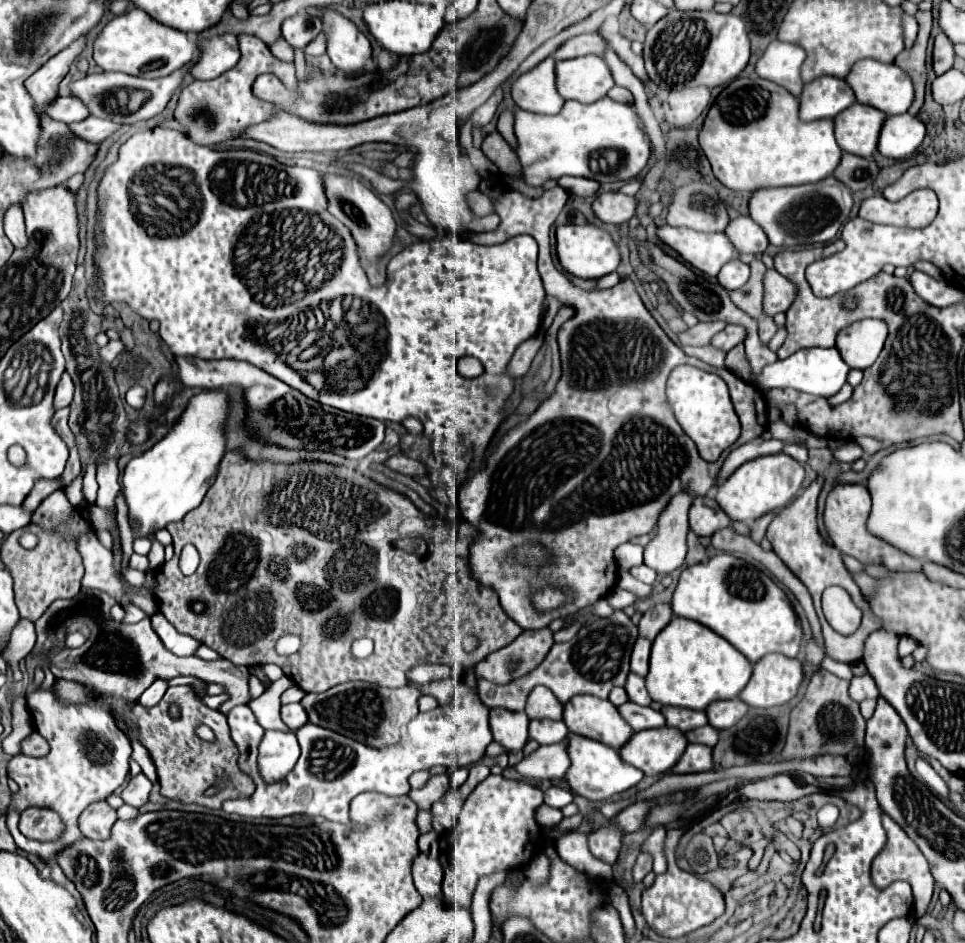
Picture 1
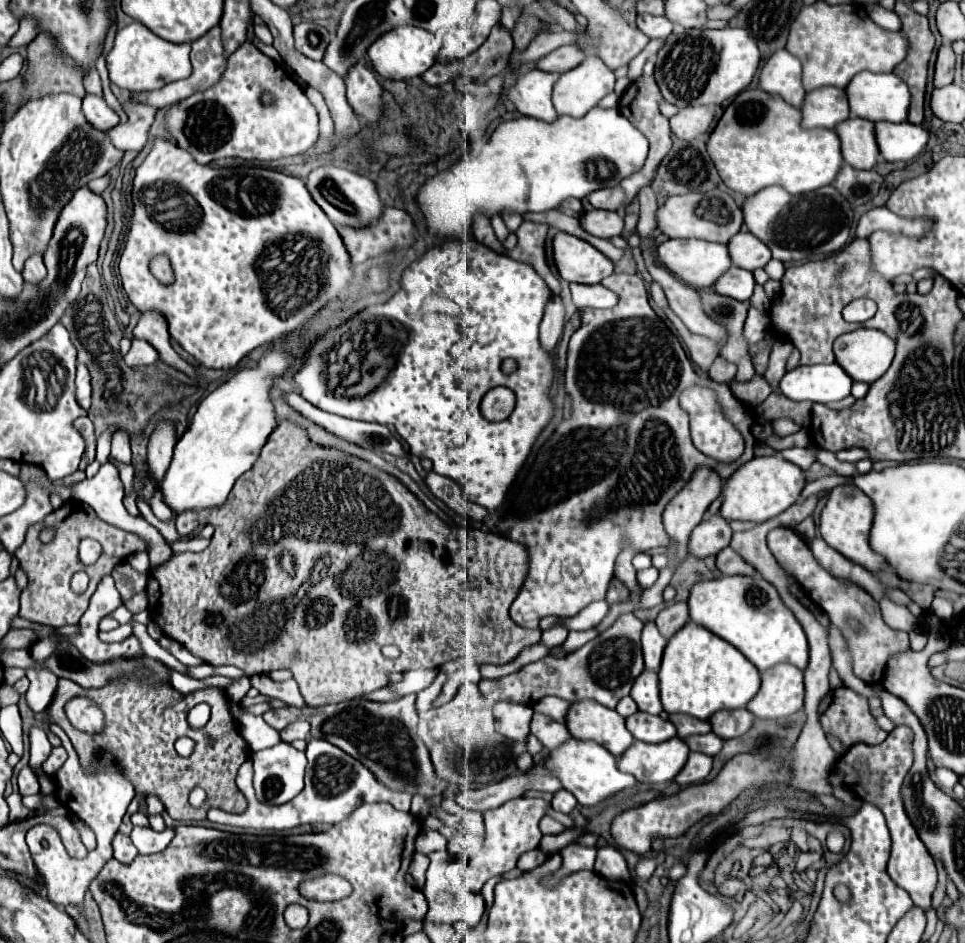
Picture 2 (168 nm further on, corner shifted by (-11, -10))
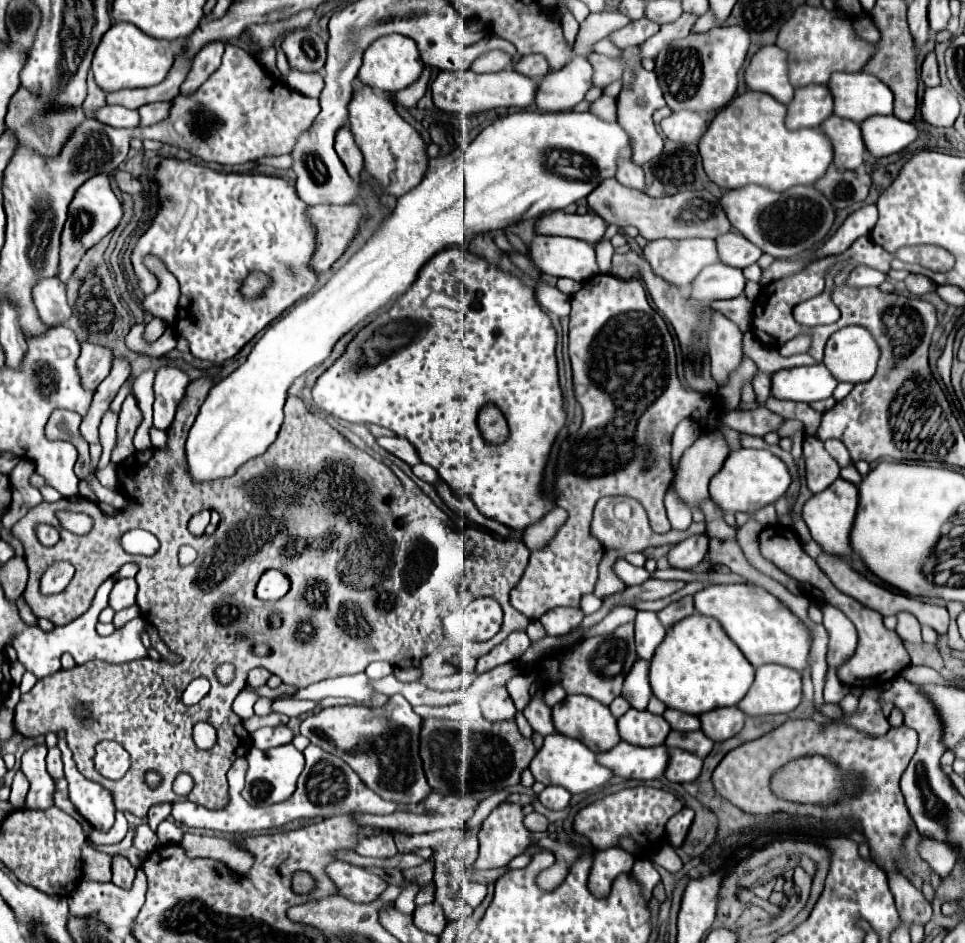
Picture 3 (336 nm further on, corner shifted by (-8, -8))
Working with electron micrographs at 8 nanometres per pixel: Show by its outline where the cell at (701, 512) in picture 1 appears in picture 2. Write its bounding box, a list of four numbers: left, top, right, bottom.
[687,515,733,559]

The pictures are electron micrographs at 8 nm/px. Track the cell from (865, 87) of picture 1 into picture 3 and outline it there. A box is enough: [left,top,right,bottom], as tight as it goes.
[828,73,894,123]

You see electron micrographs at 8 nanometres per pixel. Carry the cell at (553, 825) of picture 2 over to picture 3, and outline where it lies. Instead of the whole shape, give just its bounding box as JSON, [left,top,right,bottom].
[524,811,550,833]

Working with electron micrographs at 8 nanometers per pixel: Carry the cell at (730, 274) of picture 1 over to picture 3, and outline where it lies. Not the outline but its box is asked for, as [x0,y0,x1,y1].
[690,263,746,303]

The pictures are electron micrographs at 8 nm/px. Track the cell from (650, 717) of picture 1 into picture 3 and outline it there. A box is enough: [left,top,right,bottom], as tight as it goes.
[618,709,670,747]

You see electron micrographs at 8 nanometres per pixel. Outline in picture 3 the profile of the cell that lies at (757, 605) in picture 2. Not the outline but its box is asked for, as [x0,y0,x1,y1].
[694,583,808,671]

